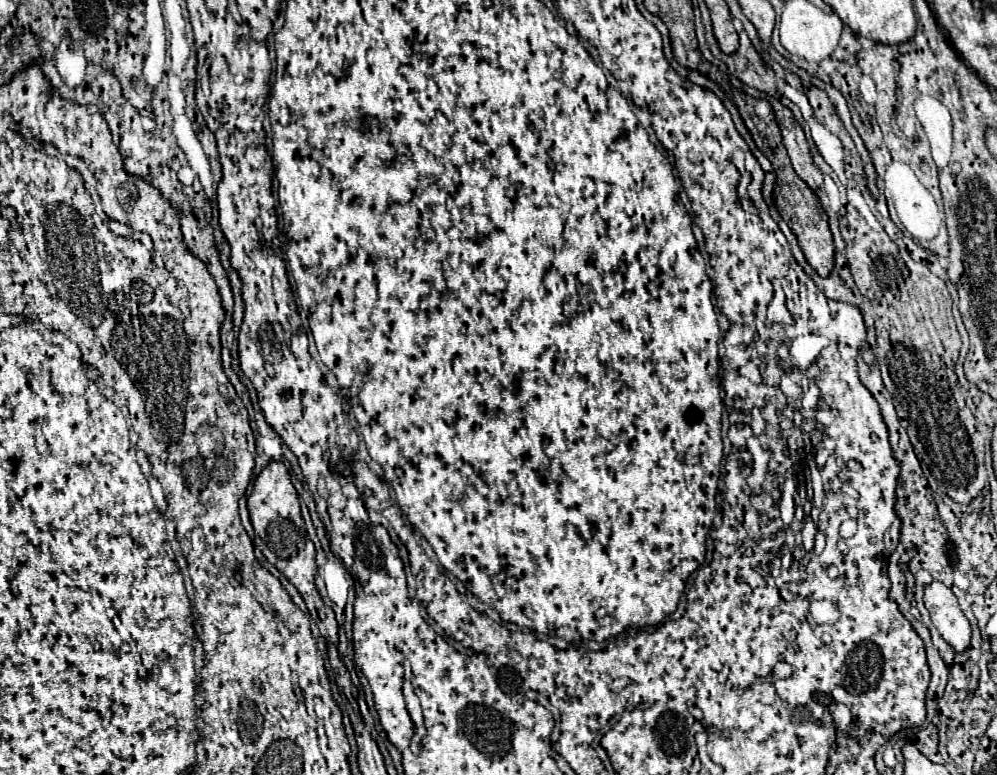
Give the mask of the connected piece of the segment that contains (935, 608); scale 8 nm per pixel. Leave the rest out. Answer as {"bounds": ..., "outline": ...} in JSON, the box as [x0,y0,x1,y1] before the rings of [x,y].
{"bounds":[924,581,970,653],"outline":[[[932,581],[924,589],[924,603],[930,611],[934,627],[940,631],[942,639],[956,651],[962,653],[970,645],[970,623],[962,613],[956,595],[940,581]]]}

